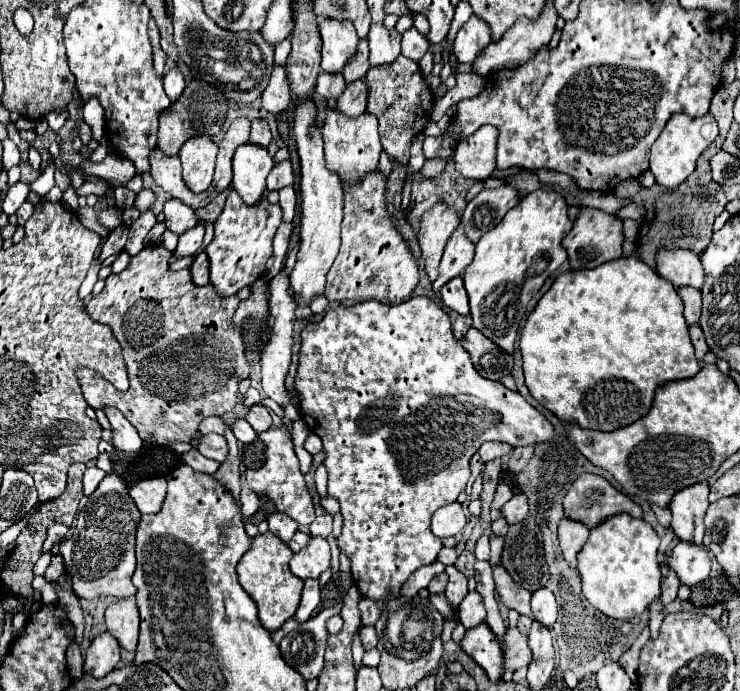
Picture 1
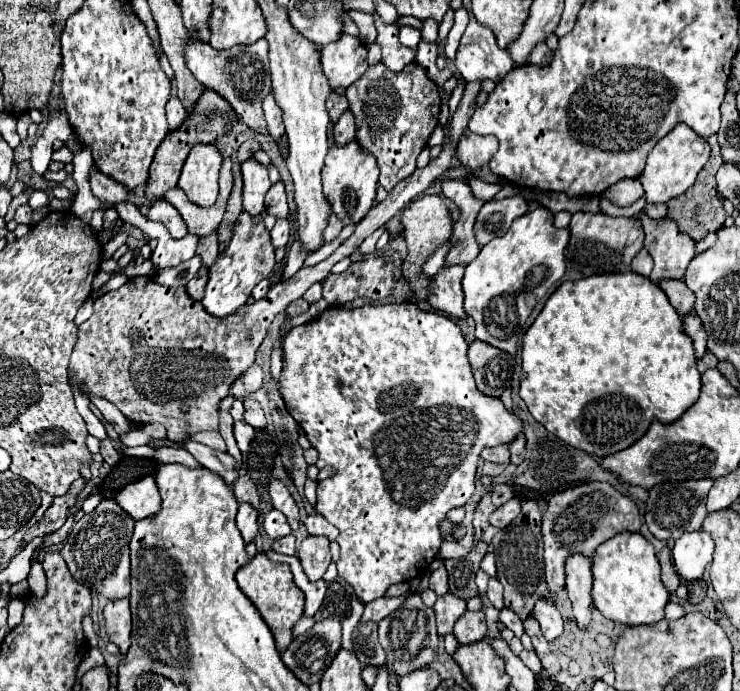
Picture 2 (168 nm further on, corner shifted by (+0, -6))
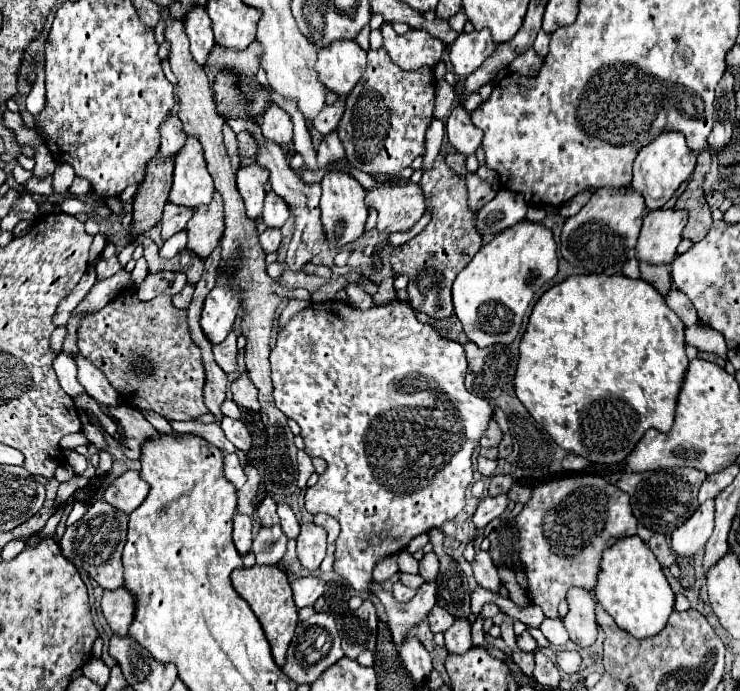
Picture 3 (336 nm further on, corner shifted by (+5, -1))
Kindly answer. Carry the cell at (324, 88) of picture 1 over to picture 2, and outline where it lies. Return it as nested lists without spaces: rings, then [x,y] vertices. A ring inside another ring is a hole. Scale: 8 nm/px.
[[[331,92],[327,98],[327,110],[329,110],[329,118],[331,122],[337,122],[339,116],[349,108],[349,102],[345,96],[339,96],[337,92]]]

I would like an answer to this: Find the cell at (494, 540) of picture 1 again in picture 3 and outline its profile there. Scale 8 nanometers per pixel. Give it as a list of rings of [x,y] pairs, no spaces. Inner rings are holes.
[[[478,617],[472,625],[472,645],[474,647],[484,647],[486,639],[484,639],[484,629],[482,629],[482,617]]]

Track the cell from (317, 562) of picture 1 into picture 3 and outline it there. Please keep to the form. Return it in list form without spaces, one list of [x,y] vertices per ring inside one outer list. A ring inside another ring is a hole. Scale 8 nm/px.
[[[314,523],[300,525],[300,535],[296,541],[302,567],[308,571],[316,571],[326,557],[326,531]]]

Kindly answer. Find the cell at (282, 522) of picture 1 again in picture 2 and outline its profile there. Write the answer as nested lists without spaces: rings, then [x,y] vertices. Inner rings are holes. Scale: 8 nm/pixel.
[[[271,510],[269,514],[265,514],[263,528],[265,528],[267,536],[273,538],[273,540],[283,538],[283,536],[287,536],[291,532],[291,526],[287,524],[287,518],[279,510]]]

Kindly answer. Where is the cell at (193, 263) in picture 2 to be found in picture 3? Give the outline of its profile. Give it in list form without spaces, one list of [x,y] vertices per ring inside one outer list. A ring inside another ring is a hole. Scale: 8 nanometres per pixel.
[[[162,271],[162,273],[154,273],[148,275],[142,283],[142,287],[138,289],[138,299],[140,301],[150,301],[158,295],[168,295],[174,297],[176,293],[180,293],[186,285],[186,275],[184,273],[172,273],[172,271]]]

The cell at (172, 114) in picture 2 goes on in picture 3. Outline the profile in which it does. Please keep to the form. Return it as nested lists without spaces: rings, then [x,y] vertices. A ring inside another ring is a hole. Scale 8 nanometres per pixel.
[[[170,115],[162,125],[162,145],[158,157],[162,161],[172,159],[186,143],[186,133],[182,131],[182,123],[176,115]]]

